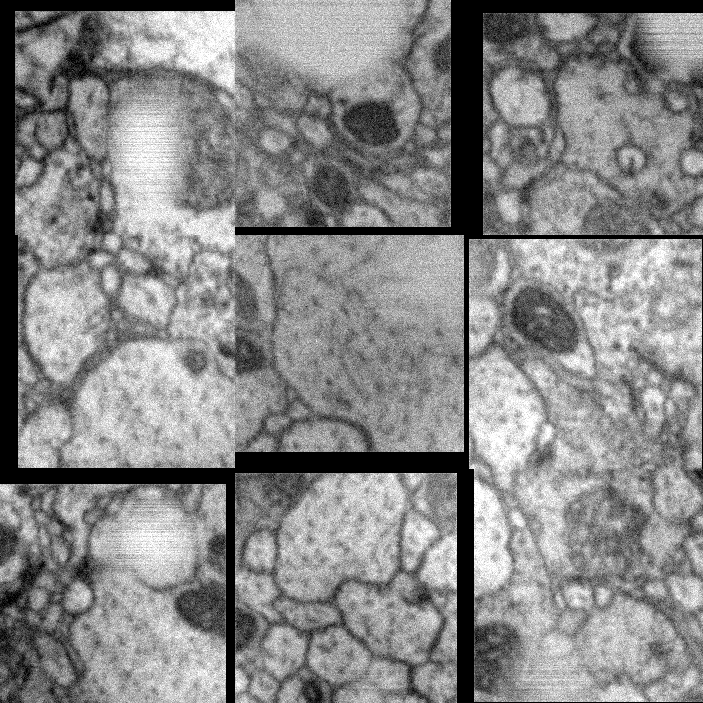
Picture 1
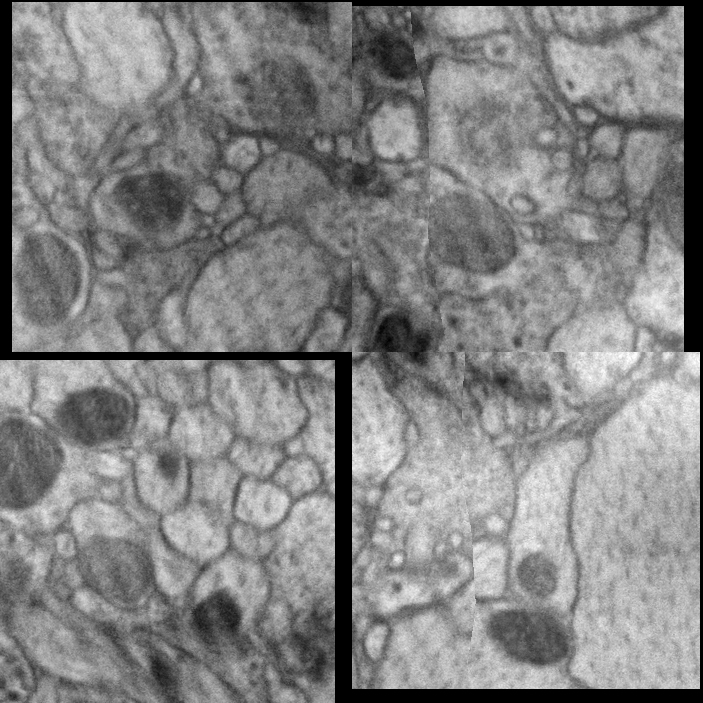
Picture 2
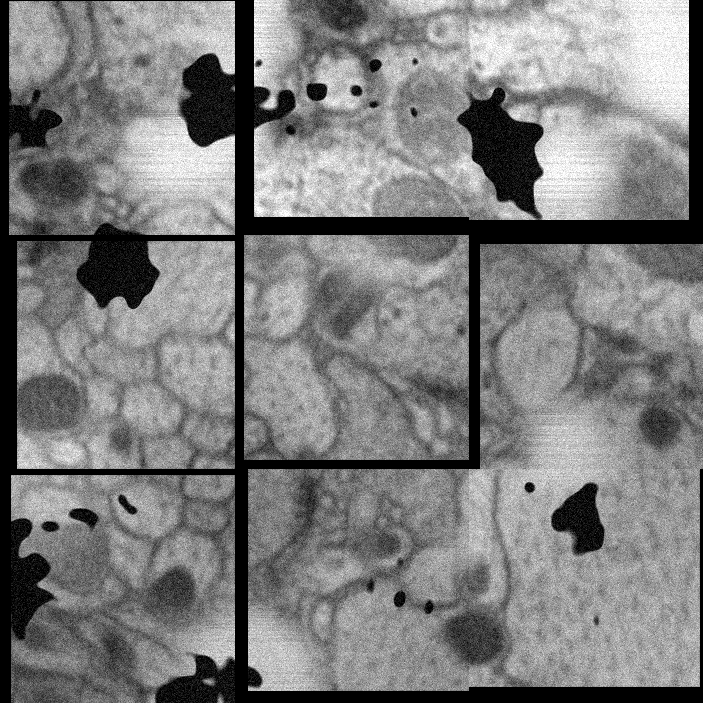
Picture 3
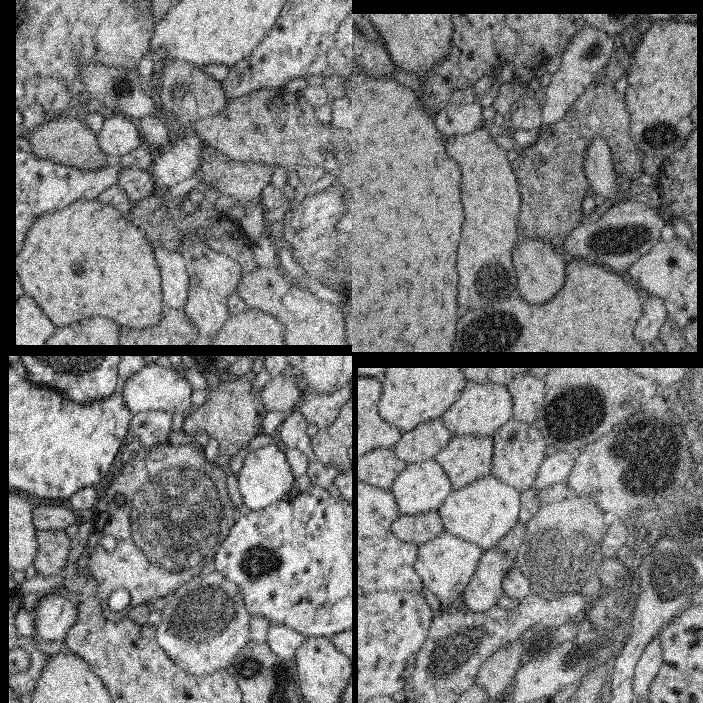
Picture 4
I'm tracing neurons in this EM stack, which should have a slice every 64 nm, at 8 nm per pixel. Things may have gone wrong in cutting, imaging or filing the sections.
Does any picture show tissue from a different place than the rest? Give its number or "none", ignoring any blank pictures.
none

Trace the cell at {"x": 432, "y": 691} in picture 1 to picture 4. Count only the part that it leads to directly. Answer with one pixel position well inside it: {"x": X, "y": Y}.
{"x": 376, "y": 468}

